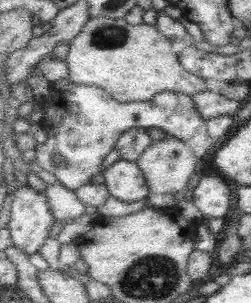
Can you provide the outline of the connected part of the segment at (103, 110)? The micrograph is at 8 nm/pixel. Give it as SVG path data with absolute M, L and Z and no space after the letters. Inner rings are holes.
M69 76L57 83L50 84L50 94L43 97L40 104L46 110L41 126L48 131L48 140L36 147L35 159L46 171L54 174L55 178L69 190L77 192L79 188L91 184L93 177L103 174L101 165L105 157L116 149L119 138L131 128L157 128L165 134L178 137L181 140L191 139L197 130L206 126L206 121L196 109L195 99L191 95L176 92L162 92L155 96L152 101L133 101L122 103L116 101L105 89L93 85L77 85L69 81ZM59 154L64 158L66 166L55 166L53 155Z

